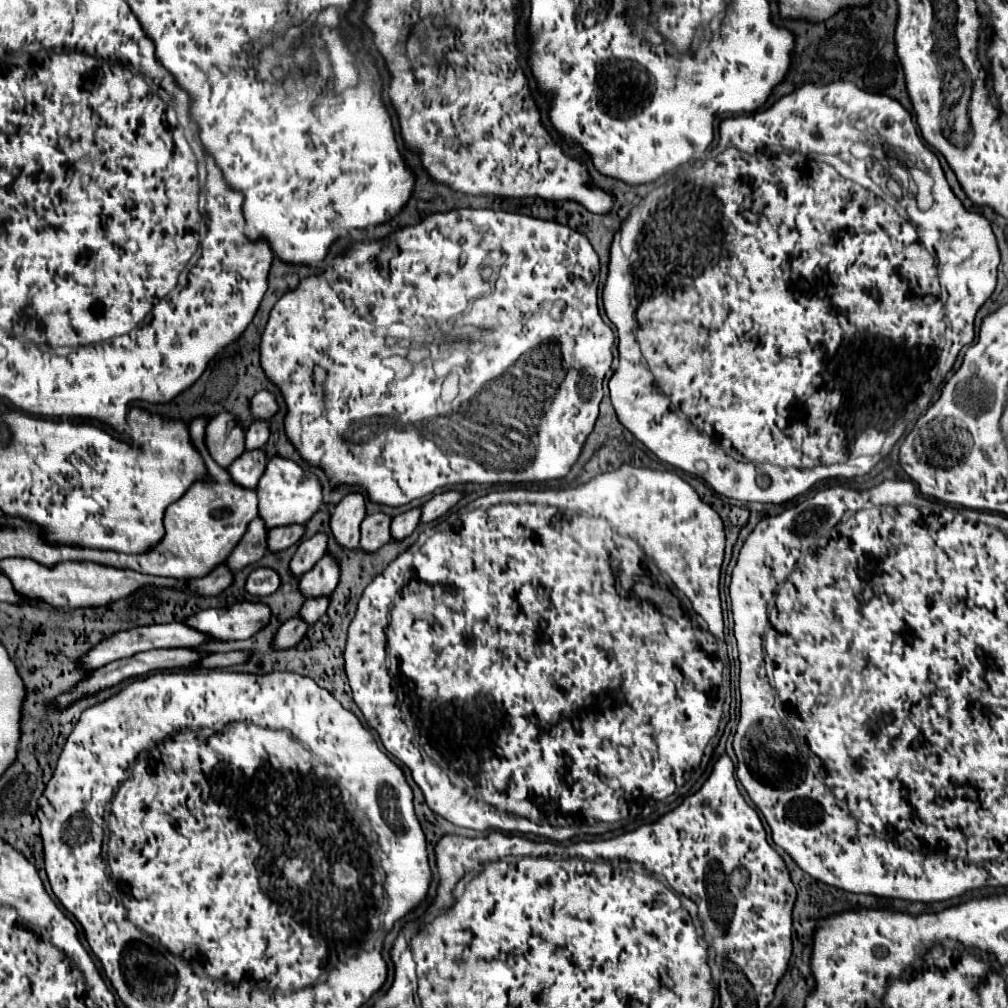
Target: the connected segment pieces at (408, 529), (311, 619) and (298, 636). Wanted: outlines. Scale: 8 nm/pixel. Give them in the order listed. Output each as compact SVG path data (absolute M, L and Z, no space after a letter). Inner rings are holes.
M409 509L409 511L393 517L393 521L391 521L391 539L393 541L403 541L405 537L409 537L419 525L419 515L421 515L419 509Z
M319 597L319 599L309 599L303 603L301 611L299 611L299 617L307 623L307 625L313 625L321 615L325 615L329 607L329 597Z
M293 617L279 627L271 645L273 645L273 649L289 649L303 639L305 631L307 631L307 625L303 621L297 621L297 617Z

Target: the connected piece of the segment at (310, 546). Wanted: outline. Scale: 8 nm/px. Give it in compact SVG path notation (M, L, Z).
M317 533L307 541L301 541L293 559L289 561L289 571L293 577L301 577L305 571L309 571L323 555L327 549L327 535Z

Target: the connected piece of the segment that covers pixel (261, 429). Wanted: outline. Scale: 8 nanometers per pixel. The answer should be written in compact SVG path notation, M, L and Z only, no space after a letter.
M255 421L245 433L245 451L261 449L265 441L269 439L269 423L267 421Z

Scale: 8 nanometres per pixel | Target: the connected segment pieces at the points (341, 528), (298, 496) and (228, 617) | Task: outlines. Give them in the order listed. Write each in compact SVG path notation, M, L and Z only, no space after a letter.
M349 493L331 513L329 527L333 539L343 549L357 549L359 525L365 519L365 499L359 493Z
M273 457L267 461L265 473L261 475L257 483L257 499L259 499L259 517L265 521L265 529L273 527L285 527L285 525L303 525L307 523L313 513L321 507L323 491L317 479L305 477L303 467L299 467L295 461Z
M233 603L231 607L225 609L205 609L195 615L189 615L183 619L183 623L199 633L205 633L211 641L241 641L253 637L263 625L269 623L269 607L263 603Z

